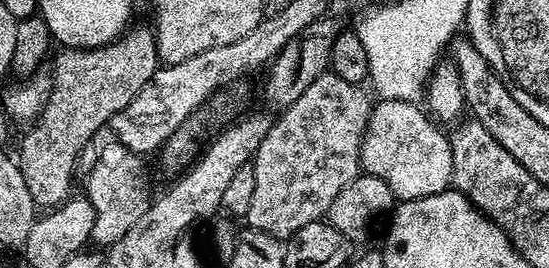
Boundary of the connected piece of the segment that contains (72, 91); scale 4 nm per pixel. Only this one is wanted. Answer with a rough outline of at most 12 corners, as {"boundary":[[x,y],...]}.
{"boundary":[[155,32],[64,49],[21,139],[41,210],[161,68]]}

